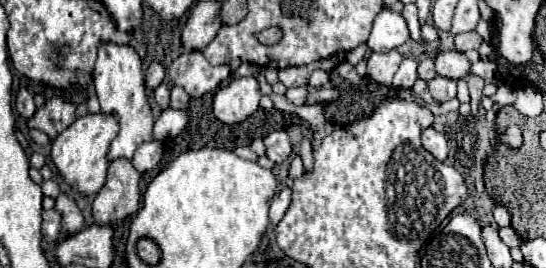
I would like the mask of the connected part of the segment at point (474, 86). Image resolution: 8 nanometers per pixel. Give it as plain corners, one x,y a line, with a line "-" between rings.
467,72
467,74
463,76
463,80
467,82
469,92
471,92
471,108
473,108
473,114
477,114
479,102
481,102
481,98
483,98
483,94
481,94
483,78
481,78
481,76
475,76
475,74
471,74
471,72

